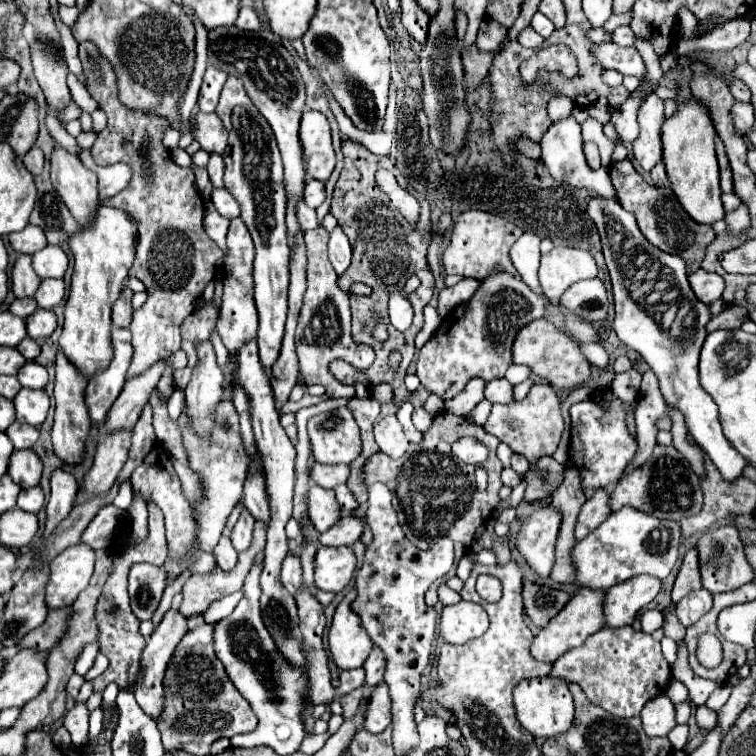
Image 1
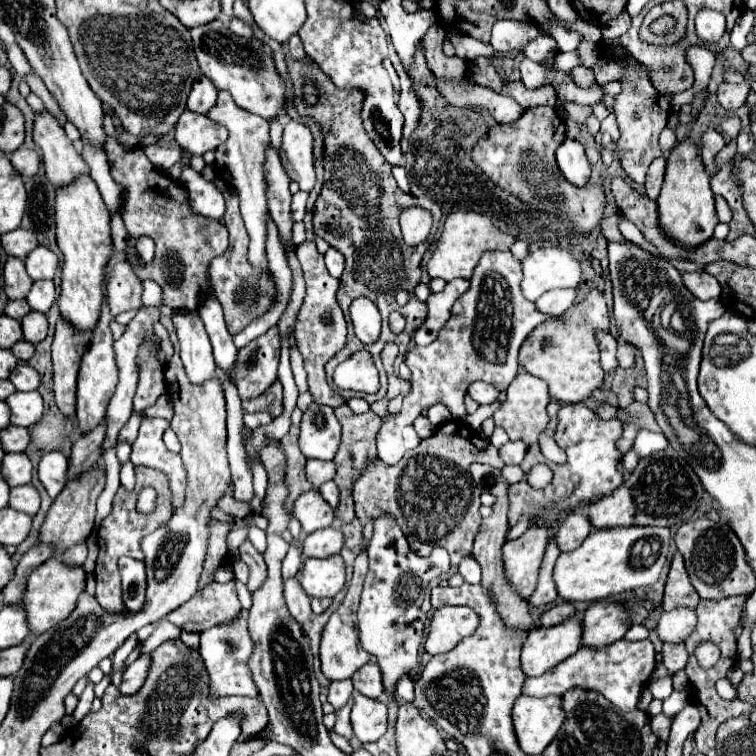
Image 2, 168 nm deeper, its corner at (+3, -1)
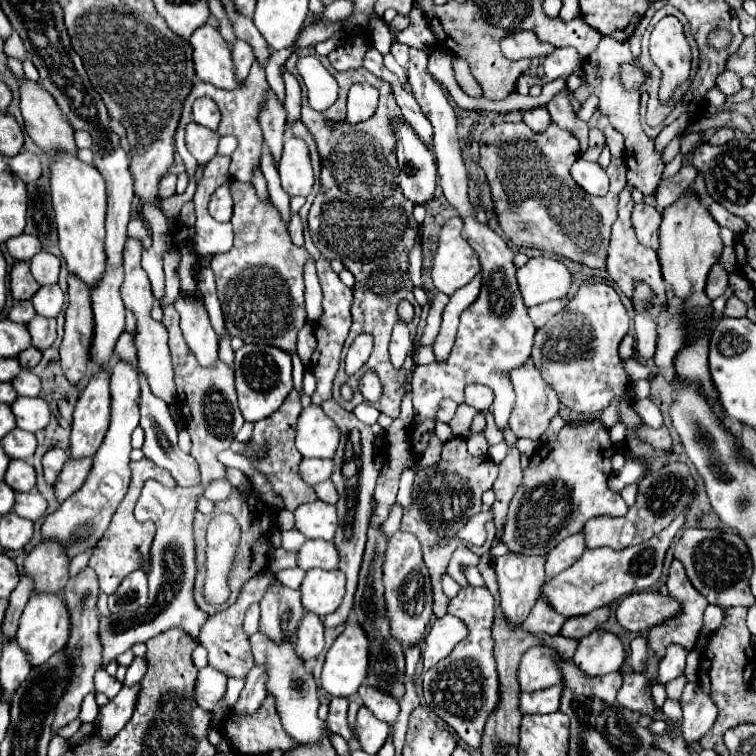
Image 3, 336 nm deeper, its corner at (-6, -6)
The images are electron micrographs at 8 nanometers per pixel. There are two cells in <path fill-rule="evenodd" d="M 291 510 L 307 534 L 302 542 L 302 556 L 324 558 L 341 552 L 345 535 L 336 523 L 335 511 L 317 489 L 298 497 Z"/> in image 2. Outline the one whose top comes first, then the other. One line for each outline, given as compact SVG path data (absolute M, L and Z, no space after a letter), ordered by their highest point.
M315 488L298 497L291 510L306 534L325 529L337 521L335 511Z
M334 523L325 529L307 534L302 542L302 556L305 558L324 558L339 554L345 543L345 535L339 524Z

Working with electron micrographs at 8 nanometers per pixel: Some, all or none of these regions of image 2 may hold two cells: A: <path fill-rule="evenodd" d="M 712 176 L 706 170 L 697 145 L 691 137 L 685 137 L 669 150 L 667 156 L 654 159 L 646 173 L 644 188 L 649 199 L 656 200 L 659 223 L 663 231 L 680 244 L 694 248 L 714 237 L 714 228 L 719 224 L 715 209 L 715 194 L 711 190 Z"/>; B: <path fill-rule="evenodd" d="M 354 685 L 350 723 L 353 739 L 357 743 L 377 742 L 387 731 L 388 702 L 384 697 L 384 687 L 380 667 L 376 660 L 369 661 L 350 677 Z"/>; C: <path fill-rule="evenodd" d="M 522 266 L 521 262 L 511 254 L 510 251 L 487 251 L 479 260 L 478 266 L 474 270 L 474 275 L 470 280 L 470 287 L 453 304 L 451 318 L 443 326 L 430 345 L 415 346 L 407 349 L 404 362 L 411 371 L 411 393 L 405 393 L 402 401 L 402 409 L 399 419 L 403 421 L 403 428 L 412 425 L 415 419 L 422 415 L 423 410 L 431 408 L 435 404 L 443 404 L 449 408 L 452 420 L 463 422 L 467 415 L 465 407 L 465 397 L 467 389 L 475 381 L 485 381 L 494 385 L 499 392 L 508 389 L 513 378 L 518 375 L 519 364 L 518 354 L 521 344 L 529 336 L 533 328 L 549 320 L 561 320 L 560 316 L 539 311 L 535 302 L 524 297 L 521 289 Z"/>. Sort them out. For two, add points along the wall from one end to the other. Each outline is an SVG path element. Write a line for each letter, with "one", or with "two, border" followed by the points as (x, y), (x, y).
A: two, border (666, 156), (663, 180), (656, 200)
B: two, border (354, 692), (357, 691), (371, 698), (383, 698)
C: one

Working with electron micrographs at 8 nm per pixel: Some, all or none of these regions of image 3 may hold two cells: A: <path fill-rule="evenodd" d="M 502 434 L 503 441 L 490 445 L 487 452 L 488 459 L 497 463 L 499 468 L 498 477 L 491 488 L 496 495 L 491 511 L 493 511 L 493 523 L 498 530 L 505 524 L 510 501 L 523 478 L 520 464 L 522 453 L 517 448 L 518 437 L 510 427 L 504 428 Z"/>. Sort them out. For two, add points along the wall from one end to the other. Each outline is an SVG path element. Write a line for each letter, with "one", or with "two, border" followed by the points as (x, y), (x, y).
A: two, border (503, 440), (508, 449), (505, 456), (497, 463)

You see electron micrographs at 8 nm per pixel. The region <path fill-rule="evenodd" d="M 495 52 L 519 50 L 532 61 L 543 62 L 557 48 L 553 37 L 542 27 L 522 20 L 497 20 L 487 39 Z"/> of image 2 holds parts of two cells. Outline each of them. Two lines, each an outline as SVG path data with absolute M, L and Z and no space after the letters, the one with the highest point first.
M497 20L490 31L487 42L495 52L522 51L525 44L539 35L542 27L522 20Z
M542 30L539 32L539 35L535 36L535 39L525 44L522 52L527 59L543 62L556 48L557 43L555 39L553 39L547 31Z

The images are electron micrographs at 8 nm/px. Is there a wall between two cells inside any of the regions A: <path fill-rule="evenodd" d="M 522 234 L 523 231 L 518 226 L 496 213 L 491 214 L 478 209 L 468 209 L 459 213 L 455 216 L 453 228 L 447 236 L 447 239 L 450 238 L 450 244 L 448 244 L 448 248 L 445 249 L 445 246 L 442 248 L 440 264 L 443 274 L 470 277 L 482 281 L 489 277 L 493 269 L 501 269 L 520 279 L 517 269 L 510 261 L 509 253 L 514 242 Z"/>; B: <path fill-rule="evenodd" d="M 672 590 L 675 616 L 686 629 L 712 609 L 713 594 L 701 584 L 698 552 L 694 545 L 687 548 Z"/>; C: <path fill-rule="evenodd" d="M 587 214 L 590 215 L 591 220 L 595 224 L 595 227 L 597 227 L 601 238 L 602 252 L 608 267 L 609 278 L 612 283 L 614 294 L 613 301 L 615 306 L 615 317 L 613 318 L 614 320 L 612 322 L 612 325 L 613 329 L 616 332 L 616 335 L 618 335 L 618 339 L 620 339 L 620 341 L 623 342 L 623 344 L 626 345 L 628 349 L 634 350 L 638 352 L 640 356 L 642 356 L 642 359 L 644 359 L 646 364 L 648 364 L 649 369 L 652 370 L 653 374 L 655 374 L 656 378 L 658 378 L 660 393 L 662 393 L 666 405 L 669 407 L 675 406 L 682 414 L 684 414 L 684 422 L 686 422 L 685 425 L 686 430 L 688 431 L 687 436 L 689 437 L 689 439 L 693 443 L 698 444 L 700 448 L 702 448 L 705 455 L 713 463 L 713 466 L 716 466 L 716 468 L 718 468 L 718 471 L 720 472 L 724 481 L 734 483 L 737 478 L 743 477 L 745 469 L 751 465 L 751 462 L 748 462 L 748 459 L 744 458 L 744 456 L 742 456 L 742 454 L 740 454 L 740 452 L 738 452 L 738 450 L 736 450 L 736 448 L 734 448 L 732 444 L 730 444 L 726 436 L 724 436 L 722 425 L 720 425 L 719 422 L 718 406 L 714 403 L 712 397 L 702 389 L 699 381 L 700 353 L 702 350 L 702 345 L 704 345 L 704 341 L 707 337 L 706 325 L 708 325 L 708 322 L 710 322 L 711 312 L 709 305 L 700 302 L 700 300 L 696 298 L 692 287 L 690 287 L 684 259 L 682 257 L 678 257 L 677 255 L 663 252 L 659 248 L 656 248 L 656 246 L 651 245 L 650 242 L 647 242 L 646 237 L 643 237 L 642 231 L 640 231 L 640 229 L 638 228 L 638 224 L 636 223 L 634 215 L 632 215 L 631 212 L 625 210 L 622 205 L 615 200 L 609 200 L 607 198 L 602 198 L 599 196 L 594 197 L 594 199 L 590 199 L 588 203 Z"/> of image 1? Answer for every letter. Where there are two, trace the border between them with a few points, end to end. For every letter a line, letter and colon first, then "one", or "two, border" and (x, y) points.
A: one
B: two, border (702, 587), (697, 590), (691, 590), (673, 606)
C: one

